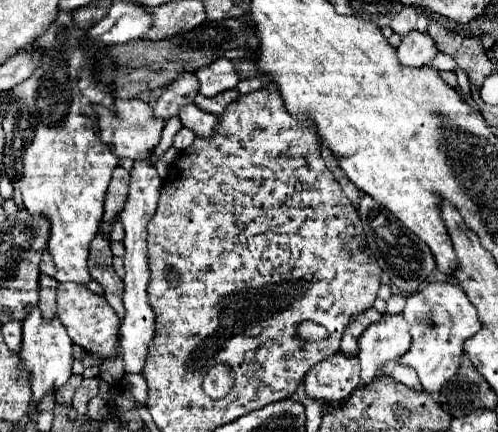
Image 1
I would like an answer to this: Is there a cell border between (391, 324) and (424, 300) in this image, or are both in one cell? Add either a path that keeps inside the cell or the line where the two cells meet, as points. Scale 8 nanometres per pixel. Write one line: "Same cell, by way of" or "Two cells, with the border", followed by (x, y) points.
Two cells, with the border (399, 360), (409, 350), (409, 347), (412, 343), (412, 335), (410, 332), (410, 328), (408, 326), (408, 323), (404, 320), (402, 313)

